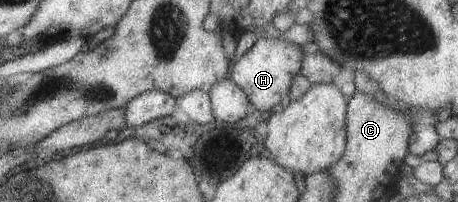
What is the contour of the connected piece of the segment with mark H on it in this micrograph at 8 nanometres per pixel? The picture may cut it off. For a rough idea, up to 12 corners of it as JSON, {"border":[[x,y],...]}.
{"border":[[257,39],[228,77],[256,111],[289,95],[301,46]]}

